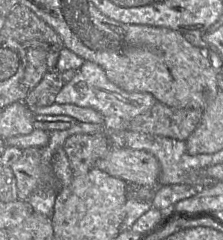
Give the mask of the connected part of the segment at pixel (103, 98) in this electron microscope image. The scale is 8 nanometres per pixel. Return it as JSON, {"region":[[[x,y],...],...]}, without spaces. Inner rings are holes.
{"region":[[[84,61],[78,73],[64,85],[55,100],[58,104],[75,104],[101,113],[104,117],[103,126],[108,129],[106,137],[111,148],[126,148],[125,131],[129,131],[128,123],[151,109],[157,102],[151,93],[127,92],[121,89],[107,78],[105,71],[98,64],[90,61]]]}

